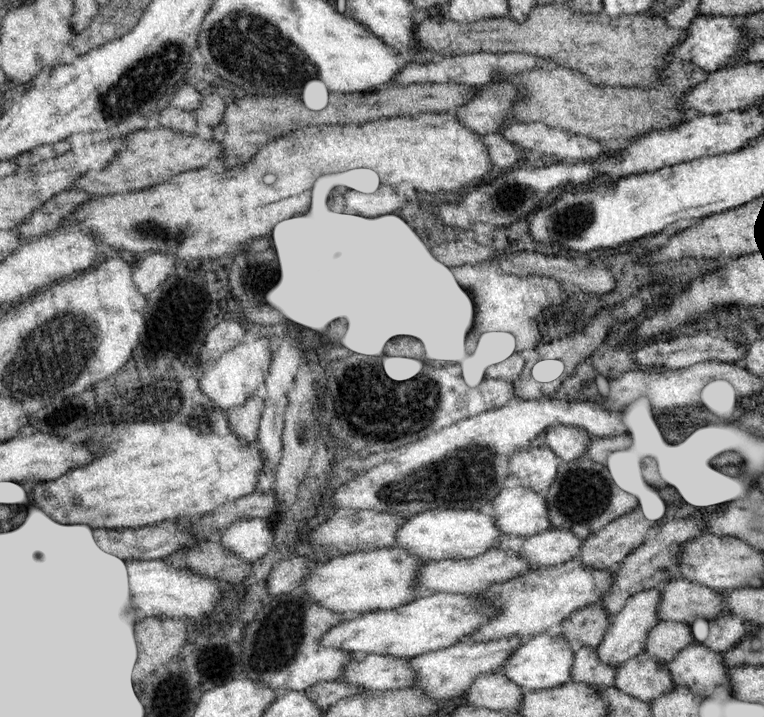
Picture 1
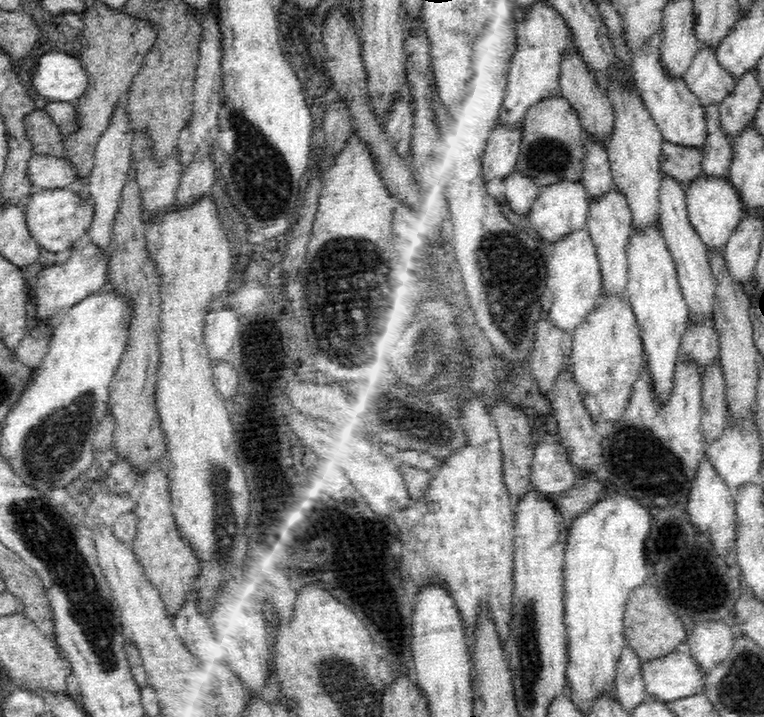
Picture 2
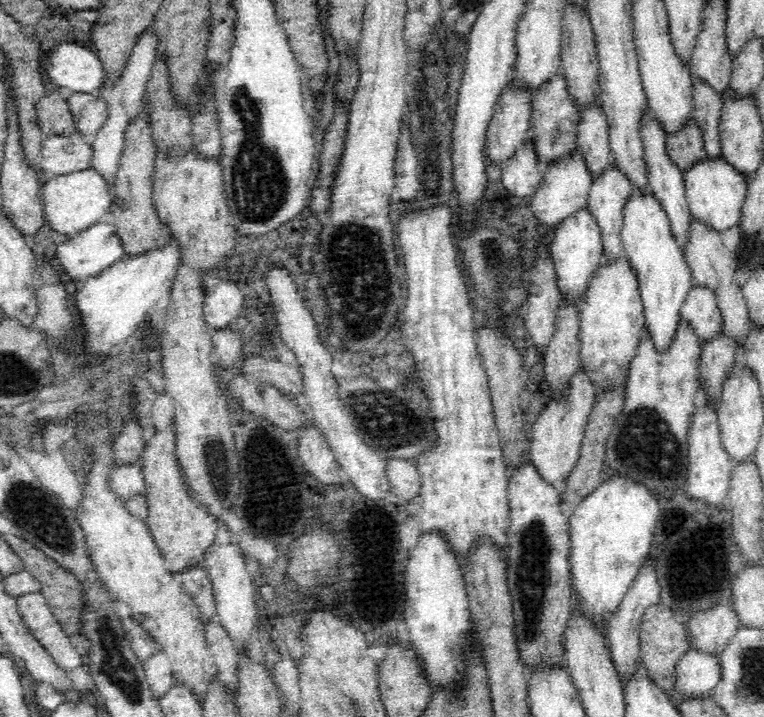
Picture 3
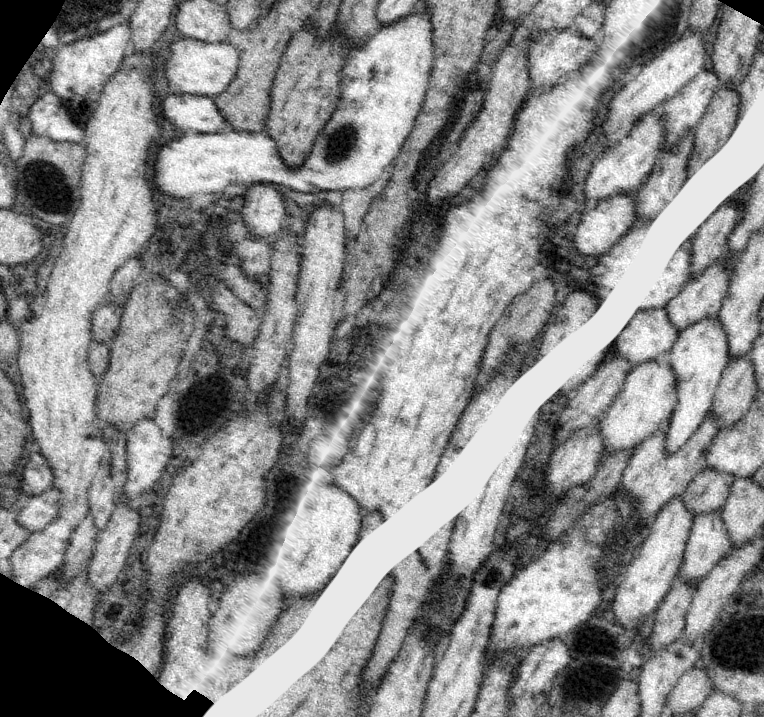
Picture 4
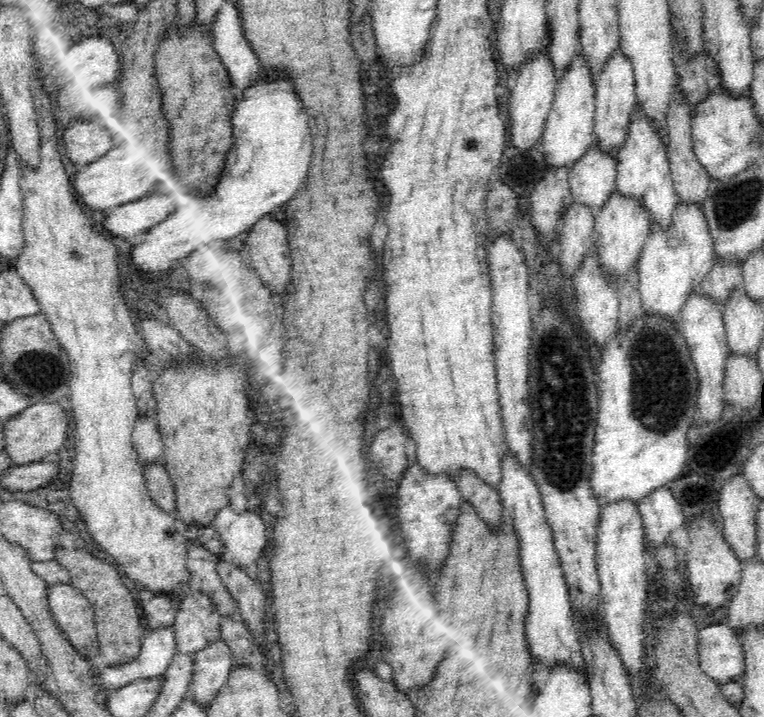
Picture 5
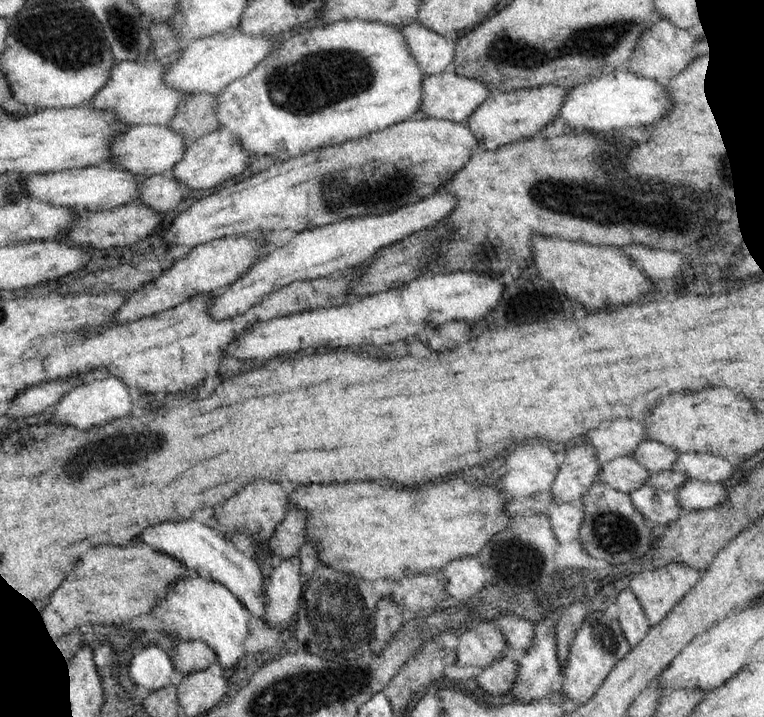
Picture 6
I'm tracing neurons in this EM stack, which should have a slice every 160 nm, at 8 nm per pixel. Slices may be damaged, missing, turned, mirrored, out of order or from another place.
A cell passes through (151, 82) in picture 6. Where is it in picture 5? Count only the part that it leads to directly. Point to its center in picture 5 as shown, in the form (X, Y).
(674, 258)

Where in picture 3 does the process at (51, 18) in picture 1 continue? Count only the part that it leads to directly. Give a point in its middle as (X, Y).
(34, 608)

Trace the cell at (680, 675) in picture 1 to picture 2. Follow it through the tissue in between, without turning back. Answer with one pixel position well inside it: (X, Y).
(761, 26)

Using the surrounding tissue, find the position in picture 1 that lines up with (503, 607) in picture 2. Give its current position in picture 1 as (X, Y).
(143, 507)

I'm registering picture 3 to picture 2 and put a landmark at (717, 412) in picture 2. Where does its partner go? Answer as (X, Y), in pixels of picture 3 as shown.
(714, 419)

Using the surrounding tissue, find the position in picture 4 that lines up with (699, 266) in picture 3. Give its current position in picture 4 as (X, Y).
(714, 432)

